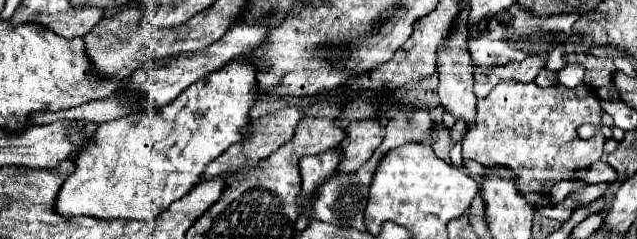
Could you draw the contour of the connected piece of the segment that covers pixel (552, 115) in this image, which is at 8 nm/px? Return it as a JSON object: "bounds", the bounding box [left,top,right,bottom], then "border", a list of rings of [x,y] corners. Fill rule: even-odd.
{"bounds":[463,80,605,196],"border":[[[513,80],[499,82],[487,98],[477,102],[477,122],[469,126],[465,132],[463,158],[475,160],[483,166],[507,166],[509,170],[513,170],[521,192],[537,192],[547,196],[557,182],[569,180],[575,170],[583,170],[603,156],[605,136],[599,130],[601,114],[603,114],[603,108],[599,104],[599,98],[585,84],[577,88],[565,88],[561,84],[539,88],[535,82],[529,82],[529,84],[513,82]],[[581,124],[593,124],[597,128],[589,140],[579,138],[577,128]]]}

